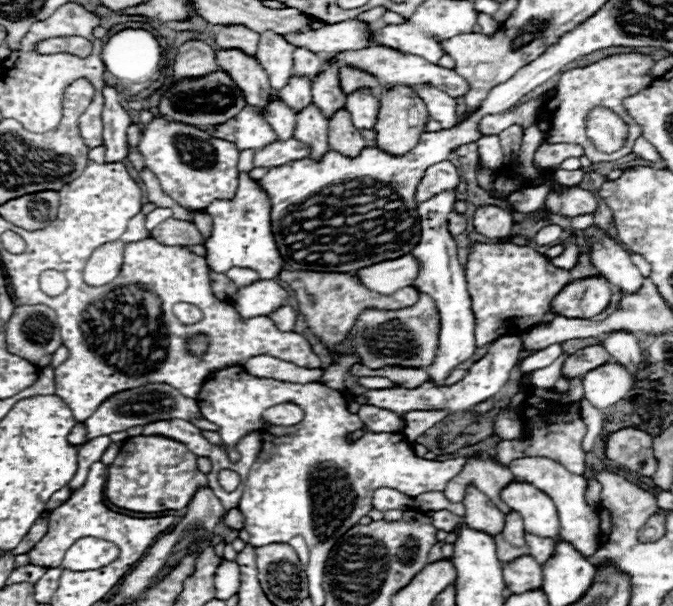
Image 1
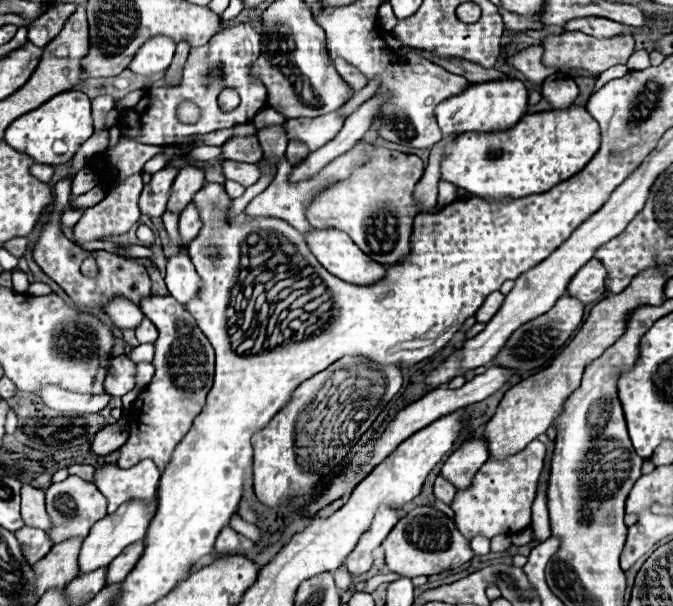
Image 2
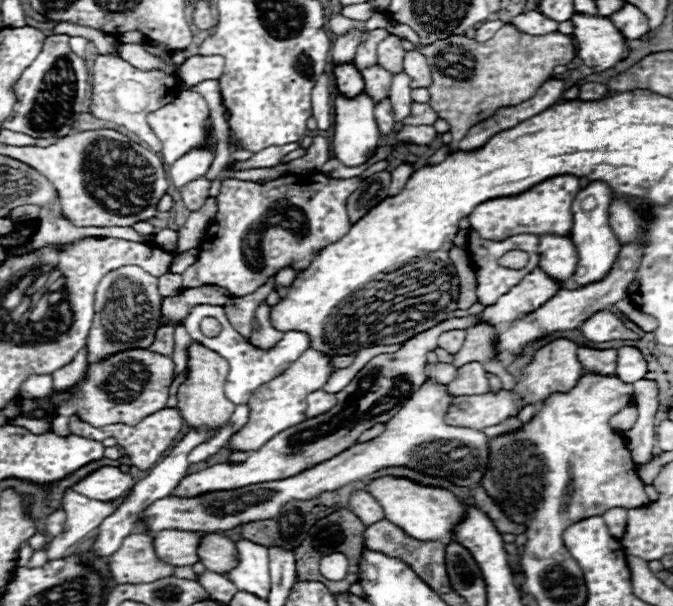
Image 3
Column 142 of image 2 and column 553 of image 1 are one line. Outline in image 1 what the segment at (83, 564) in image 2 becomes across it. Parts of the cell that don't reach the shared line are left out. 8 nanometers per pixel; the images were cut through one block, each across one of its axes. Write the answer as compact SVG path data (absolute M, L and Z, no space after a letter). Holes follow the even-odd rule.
M512 480L502 488L500 498L522 516L524 530L542 538L556 538L560 532L558 510L550 496L542 494L528 482Z

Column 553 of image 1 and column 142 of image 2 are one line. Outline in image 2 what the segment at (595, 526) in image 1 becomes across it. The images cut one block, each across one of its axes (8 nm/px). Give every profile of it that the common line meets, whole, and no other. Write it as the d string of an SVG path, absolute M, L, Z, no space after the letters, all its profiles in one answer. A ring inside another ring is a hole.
M140 460L132 468L118 468L116 464L104 464L94 470L94 484L108 500L108 512L114 512L120 504L138 498L154 500L158 490L160 470L152 460Z

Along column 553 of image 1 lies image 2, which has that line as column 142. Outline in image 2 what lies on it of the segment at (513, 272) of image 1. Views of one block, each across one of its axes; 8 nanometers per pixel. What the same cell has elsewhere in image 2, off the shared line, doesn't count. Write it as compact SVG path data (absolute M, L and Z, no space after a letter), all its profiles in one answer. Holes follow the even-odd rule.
M60 180L54 186L54 204L50 210L50 220L48 224L42 226L40 238L34 244L34 260L36 264L70 296L70 300L78 306L78 308L104 308L112 298L126 298L130 302L134 302L136 306L140 306L142 296L148 298L152 294L152 282L148 278L148 272L142 264L138 264L136 260L126 260L120 258L116 254L110 254L106 250L94 250L94 252L86 252L82 250L78 244L74 244L72 240L64 238L62 230L60 230L60 214L66 208L68 200L70 200L70 182L72 180ZM94 256L98 260L100 266L100 274L96 278L86 278L80 274L80 264Z

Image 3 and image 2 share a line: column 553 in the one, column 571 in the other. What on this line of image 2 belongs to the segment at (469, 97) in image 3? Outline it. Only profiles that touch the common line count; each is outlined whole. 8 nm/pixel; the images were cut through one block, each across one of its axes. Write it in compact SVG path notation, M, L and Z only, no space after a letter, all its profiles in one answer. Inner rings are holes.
M548 34L544 36L542 48L544 48L544 56L542 56L544 66L556 68L556 70L580 68L590 72L592 76L598 76L610 66L628 62L628 58L634 52L634 38L630 34L612 36L612 38L590 38L586 34Z

